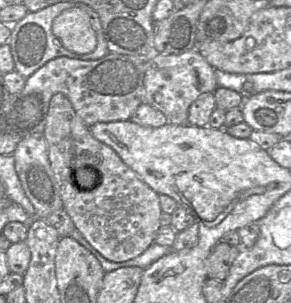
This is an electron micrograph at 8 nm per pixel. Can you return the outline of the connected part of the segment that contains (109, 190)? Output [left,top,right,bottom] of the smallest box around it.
[43,93,161,262]

